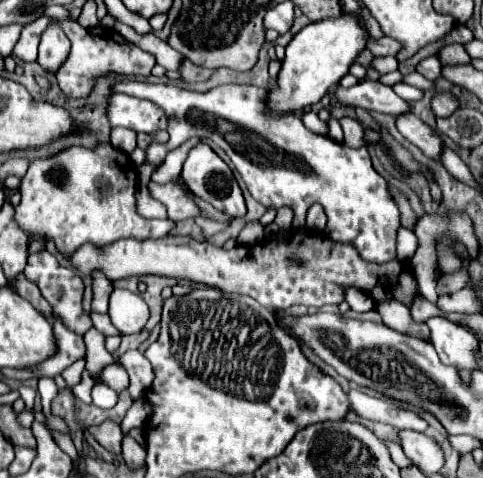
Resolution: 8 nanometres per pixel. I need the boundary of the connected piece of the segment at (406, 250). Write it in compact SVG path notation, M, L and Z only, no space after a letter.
M402 227L400 235L398 235L398 261L408 263L414 257L416 249L418 249L418 239L416 239L414 231Z

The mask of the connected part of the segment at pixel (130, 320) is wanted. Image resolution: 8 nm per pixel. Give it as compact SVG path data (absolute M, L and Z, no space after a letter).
M114 289L110 295L108 315L122 335L130 335L144 329L148 321L148 305L138 293L128 289Z

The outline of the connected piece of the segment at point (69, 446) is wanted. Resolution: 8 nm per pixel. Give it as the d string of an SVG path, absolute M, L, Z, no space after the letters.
M50 429L50 432L52 433L52 436L54 437L56 443L58 443L58 446L66 454L68 454L73 461L76 460L78 457L78 454L70 436L54 431L52 429Z

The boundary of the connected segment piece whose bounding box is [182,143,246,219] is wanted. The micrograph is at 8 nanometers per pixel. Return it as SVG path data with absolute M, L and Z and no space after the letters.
M198 143L196 147L190 149L188 153L188 159L182 167L182 179L186 181L188 189L198 195L200 199L204 199L206 203L210 203L214 209L234 217L234 219L240 219L246 215L246 203L244 203L244 195L238 187L238 181L234 179L234 173L232 169L214 153L214 149L208 145L208 143Z

